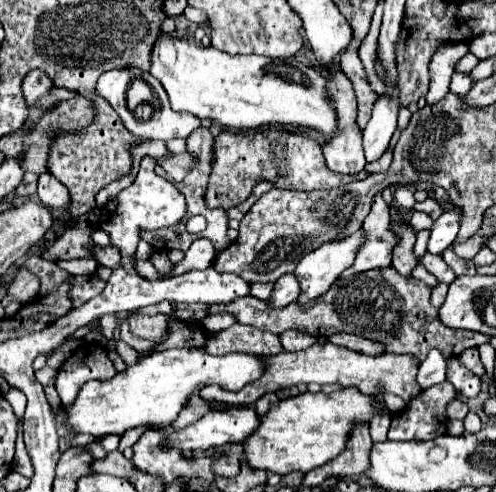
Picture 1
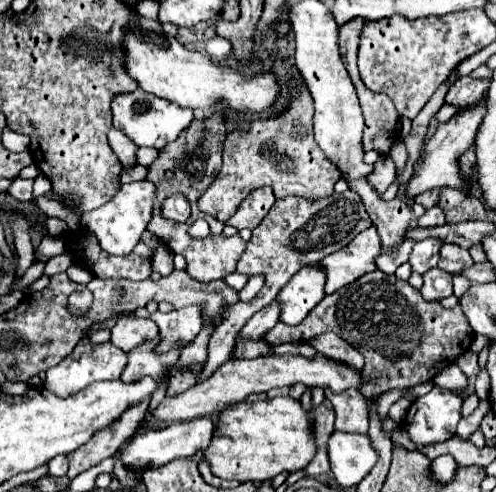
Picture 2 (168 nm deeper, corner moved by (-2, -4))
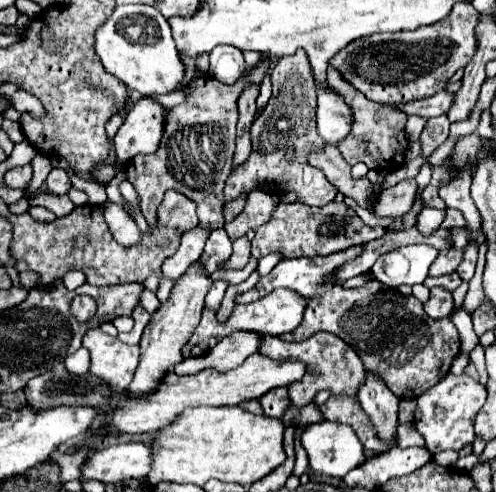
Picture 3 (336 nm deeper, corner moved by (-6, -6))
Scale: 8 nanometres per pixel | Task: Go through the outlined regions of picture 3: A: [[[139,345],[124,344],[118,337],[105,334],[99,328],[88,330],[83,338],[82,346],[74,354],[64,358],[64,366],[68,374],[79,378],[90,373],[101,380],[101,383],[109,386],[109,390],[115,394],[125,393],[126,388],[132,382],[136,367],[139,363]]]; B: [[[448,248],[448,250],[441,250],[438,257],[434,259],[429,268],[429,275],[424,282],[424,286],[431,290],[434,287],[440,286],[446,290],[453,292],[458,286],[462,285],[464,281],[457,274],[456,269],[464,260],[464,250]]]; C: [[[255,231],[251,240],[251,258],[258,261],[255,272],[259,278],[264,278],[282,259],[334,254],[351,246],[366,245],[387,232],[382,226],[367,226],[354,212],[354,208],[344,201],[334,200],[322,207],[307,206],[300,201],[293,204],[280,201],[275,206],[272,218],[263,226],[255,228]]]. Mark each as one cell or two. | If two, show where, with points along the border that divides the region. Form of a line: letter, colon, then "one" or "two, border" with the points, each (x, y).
A: two, border (82, 346), (89, 353), (89, 372)
B: two, border (455, 272), (436, 276), (429, 275)
C: two, border (282, 258), (278, 253), (268, 253), (259, 261)

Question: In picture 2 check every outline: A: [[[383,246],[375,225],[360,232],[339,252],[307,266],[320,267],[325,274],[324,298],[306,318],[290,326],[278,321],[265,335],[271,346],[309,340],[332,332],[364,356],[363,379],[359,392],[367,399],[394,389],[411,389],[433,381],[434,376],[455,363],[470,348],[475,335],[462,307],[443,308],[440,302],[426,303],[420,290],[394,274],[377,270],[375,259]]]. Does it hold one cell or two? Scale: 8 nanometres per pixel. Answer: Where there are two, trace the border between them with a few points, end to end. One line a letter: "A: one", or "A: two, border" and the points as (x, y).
A: two, border (376, 270), (368, 271), (332, 293), (324, 295)

